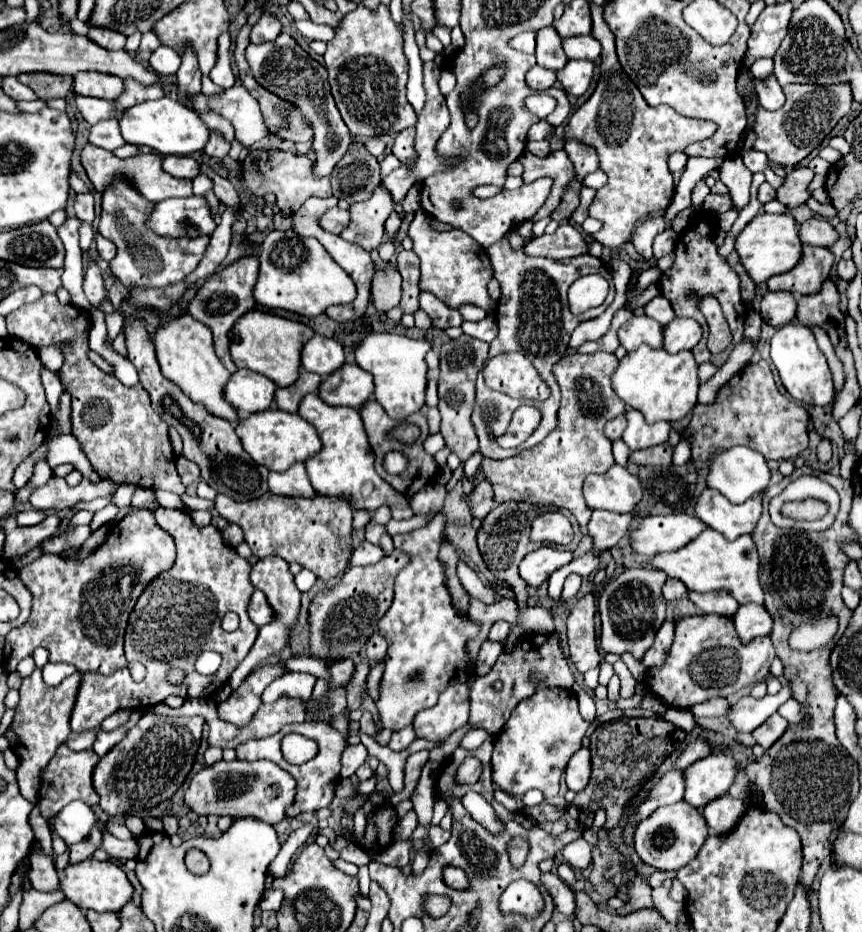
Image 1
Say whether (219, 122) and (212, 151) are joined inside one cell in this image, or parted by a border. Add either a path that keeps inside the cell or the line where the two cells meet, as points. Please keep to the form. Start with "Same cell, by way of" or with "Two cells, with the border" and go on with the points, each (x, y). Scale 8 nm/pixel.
Two cells, with the border (209, 129), (219, 130), (224, 135), (224, 138), (230, 143)

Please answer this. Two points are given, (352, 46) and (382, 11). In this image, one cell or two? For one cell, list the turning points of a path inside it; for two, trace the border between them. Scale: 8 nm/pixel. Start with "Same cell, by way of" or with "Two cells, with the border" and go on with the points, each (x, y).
Same cell, by way of (361, 23)

